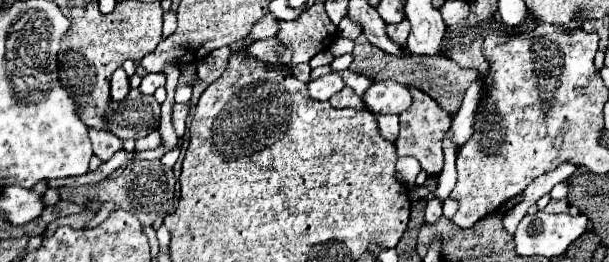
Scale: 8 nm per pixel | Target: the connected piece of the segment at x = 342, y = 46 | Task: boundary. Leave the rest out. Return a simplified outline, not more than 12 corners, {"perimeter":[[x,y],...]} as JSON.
{"perimeter":[[338,37],[329,47],[334,57],[351,53],[354,41]]}

